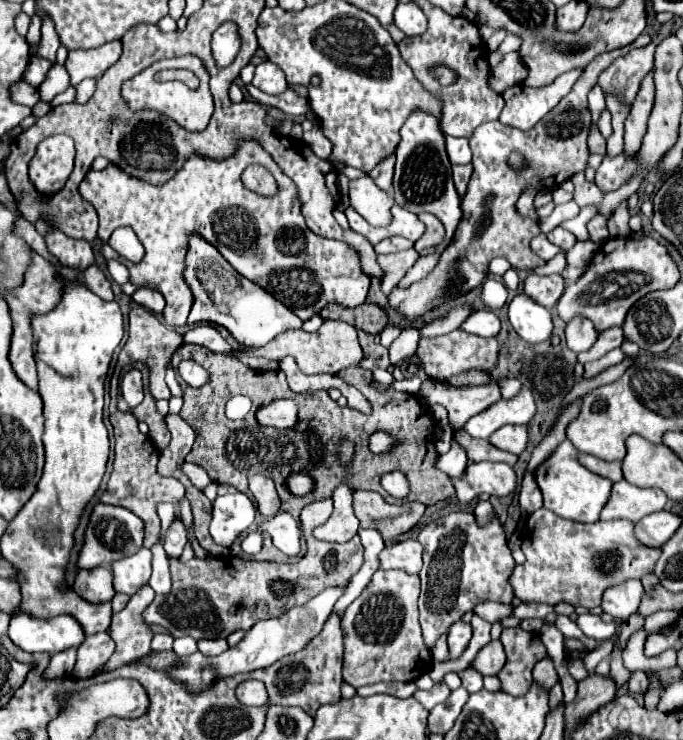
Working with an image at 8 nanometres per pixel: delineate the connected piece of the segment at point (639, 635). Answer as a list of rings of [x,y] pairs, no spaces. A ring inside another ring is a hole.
[[[641,629],[641,631],[637,631],[637,633],[631,635],[631,639],[629,639],[629,643],[627,643],[625,651],[623,651],[623,665],[629,671],[635,671],[635,669],[647,671],[647,669],[641,669],[641,649],[643,649],[643,645],[645,645],[645,641],[647,641],[649,635],[651,633],[645,631],[645,629]]]

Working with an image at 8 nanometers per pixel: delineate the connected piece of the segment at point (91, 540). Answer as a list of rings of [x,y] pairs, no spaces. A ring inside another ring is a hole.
[[[95,503],[89,523],[85,527],[85,541],[77,557],[77,567],[93,569],[99,565],[109,565],[111,561],[133,555],[135,551],[141,549],[141,545],[143,545],[143,521],[139,517],[135,517],[131,511],[123,507]]]

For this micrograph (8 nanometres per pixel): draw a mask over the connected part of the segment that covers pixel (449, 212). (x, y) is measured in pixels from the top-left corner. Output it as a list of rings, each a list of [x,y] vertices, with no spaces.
[[[413,111],[411,117],[401,127],[401,141],[397,145],[397,163],[395,163],[395,177],[393,177],[393,189],[395,189],[395,203],[409,209],[409,211],[429,211],[437,215],[445,225],[445,239],[437,247],[437,253],[443,251],[459,225],[459,195],[455,191],[453,179],[451,179],[451,163],[445,151],[445,135],[441,133],[439,119],[427,111]]]

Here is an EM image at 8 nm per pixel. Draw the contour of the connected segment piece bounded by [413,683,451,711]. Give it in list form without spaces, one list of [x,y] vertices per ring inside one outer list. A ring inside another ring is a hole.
[[[435,683],[433,689],[429,689],[429,691],[417,691],[413,697],[415,697],[427,711],[431,711],[435,705],[443,703],[443,701],[449,697],[449,693],[451,693],[451,691],[447,689],[445,683]]]

